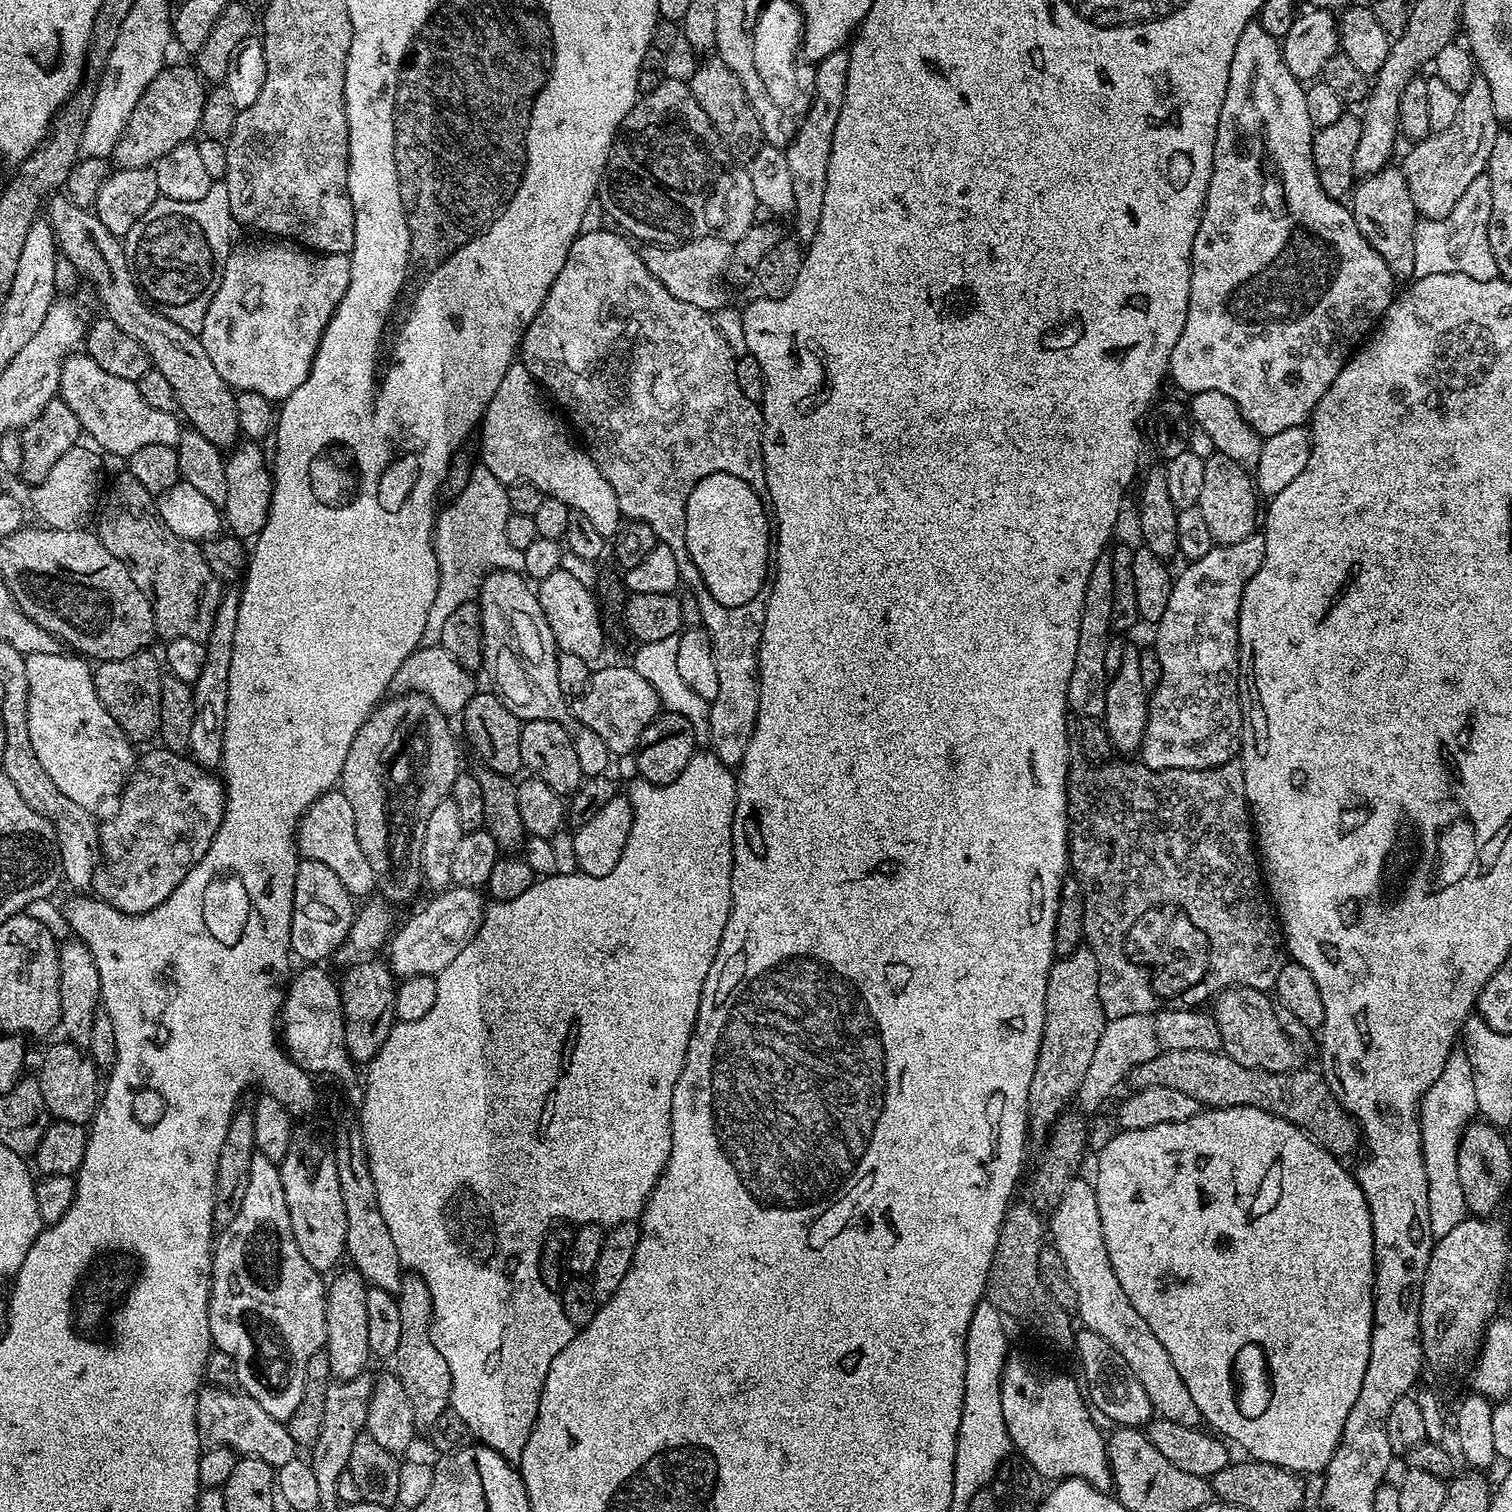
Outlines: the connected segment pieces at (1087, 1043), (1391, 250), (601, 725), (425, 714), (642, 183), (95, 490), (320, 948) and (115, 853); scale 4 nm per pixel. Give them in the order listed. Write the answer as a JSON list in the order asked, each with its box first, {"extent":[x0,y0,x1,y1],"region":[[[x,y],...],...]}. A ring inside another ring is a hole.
[{"extent":[1028,946,1106,1141],"region":[[[1086,946],[1076,948],[1069,956],[1059,957],[1048,972],[1044,999],[1044,1029],[1034,1066],[1034,1078],[1030,1078],[1028,1091],[1028,1136],[1031,1139],[1047,1141],[1052,1127],[1075,1101],[1078,1086],[1082,1086],[1082,1077],[1086,1075],[1086,1069],[1090,1067],[1090,1061],[1094,1058],[1098,1038],[1102,1038],[1102,1030],[1106,1023],[1102,1002],[1098,998],[1099,977],[1098,962]]]},{"extent":[1350,166,1418,281],"region":[[[1389,166],[1373,176],[1363,177],[1350,193],[1350,207],[1362,238],[1366,238],[1366,242],[1370,242],[1374,250],[1378,250],[1378,258],[1382,258],[1382,262],[1390,266],[1397,281],[1407,281],[1413,275],[1418,259],[1415,254],[1418,243],[1418,213],[1401,169]]]},{"extent":[570,666,662,758],"region":[[[632,666],[626,668],[600,668],[591,673],[588,683],[579,693],[580,701],[571,705],[570,711],[579,723],[585,724],[602,742],[606,742],[613,757],[620,758],[635,753],[642,730],[650,726],[662,711],[659,694],[654,686],[642,678]]]},{"extent":[338,692,462,906],"region":[[[405,692],[393,695],[391,698],[373,708],[368,716],[368,721],[358,730],[354,742],[350,742],[350,754],[346,754],[346,762],[340,771],[338,788],[344,793],[346,802],[350,802],[350,806],[354,806],[354,830],[358,834],[358,846],[362,846],[362,854],[366,854],[366,862],[370,862],[370,870],[374,870],[379,895],[384,895],[385,897],[381,897],[389,905],[395,906],[395,904],[404,904],[407,900],[414,899],[420,884],[422,888],[425,883],[422,846],[426,838],[426,821],[434,811],[434,806],[438,806],[438,802],[442,802],[451,793],[454,782],[462,771],[462,765],[460,765],[460,752],[456,749],[456,740],[452,737],[452,728],[448,725],[451,724],[449,717],[445,716],[444,711],[434,701],[426,698],[420,692]]]},{"extent":[598,78,758,246],"region":[[[671,78],[661,80],[657,88],[643,93],[637,99],[636,105],[630,110],[630,114],[626,114],[626,118],[620,123],[620,130],[616,134],[616,141],[612,143],[612,153],[608,156],[608,166],[598,189],[598,199],[604,208],[605,217],[611,223],[613,220],[617,224],[613,224],[617,229],[623,230],[629,237],[635,238],[637,241],[640,239],[648,244],[661,246],[671,246],[686,240],[696,240],[699,236],[717,236],[723,240],[734,242],[738,238],[742,238],[742,234],[746,234],[746,230],[750,230],[758,220],[754,182],[750,182],[747,167],[738,162],[732,151],[725,146],[724,140],[716,133],[716,125],[710,122],[706,110],[702,110],[702,106],[698,106],[698,98],[694,98],[691,87],[685,81],[683,84],[682,81],[671,80]]]},{"extent":[31,444,103,530],"region":[[[75,444],[62,454],[50,473],[31,492],[32,506],[45,527],[58,530],[76,530],[87,527],[97,509],[102,482],[103,455],[89,445]],[[102,457],[102,458],[101,458]],[[101,486],[101,488],[100,488]]]},{"extent":[288,859,357,965],"region":[[[301,859],[294,874],[294,902],[292,903],[292,929],[288,943],[291,955],[305,965],[319,965],[339,953],[344,939],[350,934],[350,926],[356,919],[357,905],[354,898],[338,882],[338,874],[322,862]]]},{"extent":[94,748,225,915],"region":[[[165,748],[157,749],[158,750],[152,750],[145,755],[144,753],[141,755],[127,783],[119,793],[117,799],[117,802],[119,802],[116,812],[104,824],[102,822],[98,828],[100,833],[99,849],[103,859],[104,856],[107,859],[106,870],[108,874],[103,874],[103,872],[96,874],[94,878],[95,891],[97,892],[98,890],[97,895],[101,899],[107,900],[117,911],[128,915],[140,915],[149,912],[150,909],[154,909],[164,902],[166,898],[174,892],[177,886],[185,880],[185,876],[190,869],[192,869],[208,852],[209,847],[212,845],[214,834],[217,832],[218,826],[220,826],[221,822],[224,820],[225,796],[224,785],[221,779],[217,775],[210,773],[207,769],[201,768],[196,761],[183,756],[181,753],[172,752]],[[196,788],[204,788],[204,796],[196,796]],[[200,800],[204,800],[204,804],[208,804],[208,800],[212,800],[212,804],[216,804],[216,800],[220,800],[220,804],[216,804],[216,808],[200,808]]]}]

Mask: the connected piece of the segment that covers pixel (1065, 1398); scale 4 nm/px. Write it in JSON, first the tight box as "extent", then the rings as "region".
{"extent":[1000,1354,1112,1492],"region":[[[1012,1354],[1004,1363],[1000,1394],[1002,1418],[1013,1449],[1034,1466],[1040,1477],[1048,1482],[1084,1480],[1099,1492],[1112,1488],[1105,1437],[1100,1437],[1100,1428],[1092,1421],[1093,1413],[1070,1377],[1060,1372],[1035,1372],[1026,1361]]]}

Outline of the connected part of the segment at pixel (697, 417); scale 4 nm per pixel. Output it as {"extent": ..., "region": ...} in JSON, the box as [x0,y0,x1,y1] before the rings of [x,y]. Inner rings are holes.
{"extent":[518,230,768,581],"region":[[[601,230],[599,232],[581,232],[566,254],[566,262],[562,262],[562,270],[558,270],[558,278],[550,286],[538,314],[525,330],[524,337],[520,339],[518,356],[536,379],[536,383],[553,401],[557,400],[568,411],[572,419],[571,427],[580,431],[579,439],[583,447],[591,456],[594,463],[602,470],[602,474],[610,486],[614,486],[614,494],[618,498],[621,517],[628,520],[641,520],[654,530],[659,543],[670,546],[674,558],[678,562],[681,581],[697,579],[695,564],[692,563],[690,544],[688,544],[688,523],[690,518],[690,499],[693,499],[696,487],[707,476],[716,476],[721,472],[724,476],[733,476],[741,480],[748,490],[762,490],[762,498],[767,497],[768,488],[753,488],[753,486],[766,486],[764,473],[764,413],[761,405],[746,398],[741,387],[735,381],[735,364],[737,357],[726,346],[726,338],[716,328],[715,319],[709,313],[703,312],[698,306],[690,306],[690,302],[682,302],[674,298],[650,270],[646,270],[646,262],[639,251],[632,249],[633,241],[619,231]]]}

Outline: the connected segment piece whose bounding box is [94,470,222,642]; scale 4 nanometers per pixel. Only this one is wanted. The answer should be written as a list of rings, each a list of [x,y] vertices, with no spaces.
[[[121,472],[121,476],[112,485],[108,484],[103,493],[102,503],[94,520],[96,536],[102,542],[102,546],[106,546],[106,550],[110,550],[110,554],[114,554],[114,558],[118,558],[122,566],[126,566],[130,578],[134,578],[134,586],[138,586],[138,590],[146,594],[154,610],[156,635],[161,641],[167,642],[174,638],[207,641],[222,595],[221,581],[217,580],[216,575],[210,570],[203,547],[197,541],[178,538],[178,534],[171,532],[162,522],[153,493],[149,492],[146,486],[142,486],[142,482],[135,480],[131,472]]]

